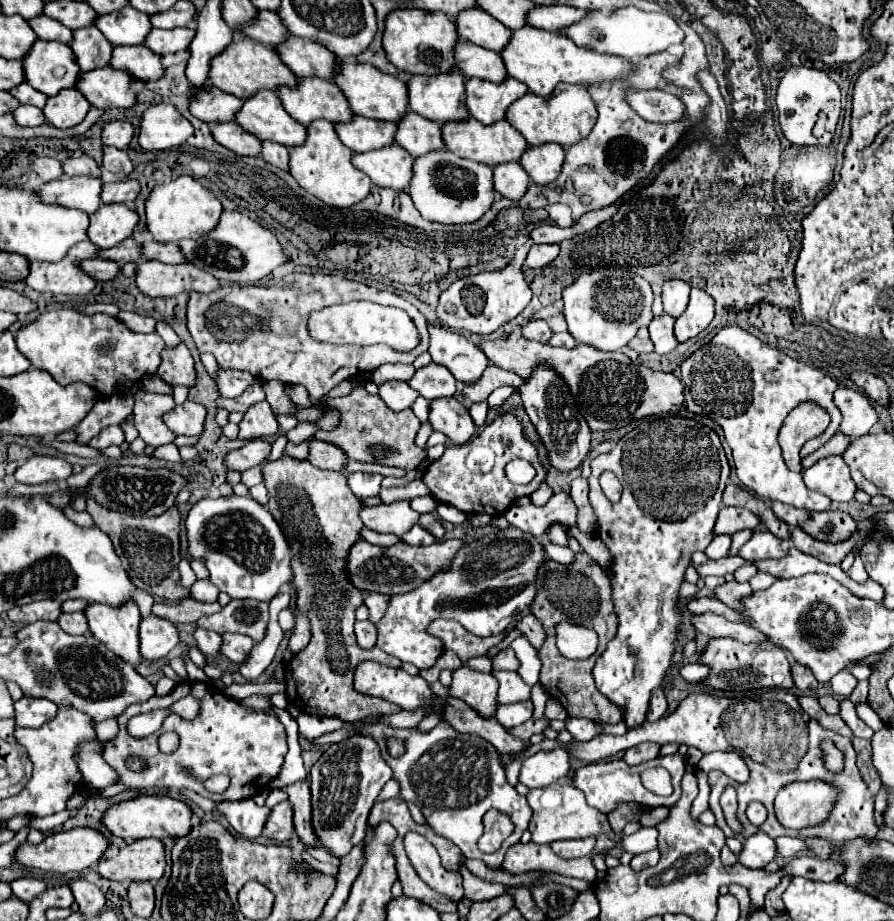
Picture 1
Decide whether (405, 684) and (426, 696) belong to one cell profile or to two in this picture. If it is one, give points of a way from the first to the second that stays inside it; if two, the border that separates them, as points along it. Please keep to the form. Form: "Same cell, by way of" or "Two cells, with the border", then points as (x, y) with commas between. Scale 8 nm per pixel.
Same cell, by way of (418, 686)

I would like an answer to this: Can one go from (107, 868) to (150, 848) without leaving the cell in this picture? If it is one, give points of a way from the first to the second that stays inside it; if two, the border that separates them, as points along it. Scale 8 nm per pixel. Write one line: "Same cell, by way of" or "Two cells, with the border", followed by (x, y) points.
Same cell, by way of (131, 855)

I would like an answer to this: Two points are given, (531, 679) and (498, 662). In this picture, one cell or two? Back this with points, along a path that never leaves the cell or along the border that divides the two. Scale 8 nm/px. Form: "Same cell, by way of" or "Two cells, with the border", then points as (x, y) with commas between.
Two cells, with the border (510, 647), (514, 650), (514, 653), (520, 663), (520, 667), (516, 672)

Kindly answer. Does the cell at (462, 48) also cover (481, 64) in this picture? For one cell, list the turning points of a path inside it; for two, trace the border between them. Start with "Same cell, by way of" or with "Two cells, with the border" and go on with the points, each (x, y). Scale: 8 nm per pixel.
Same cell, by way of (474, 55)

